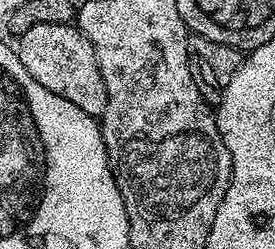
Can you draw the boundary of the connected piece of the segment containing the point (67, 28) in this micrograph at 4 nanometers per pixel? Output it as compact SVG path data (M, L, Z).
M37 24L29 28L29 32L18 35L17 42L17 53L21 64L25 64L25 72L29 72L41 88L49 88L49 92L69 100L69 104L77 104L81 112L96 120L102 119L107 103L105 80L101 78L93 44L89 44L78 25Z

